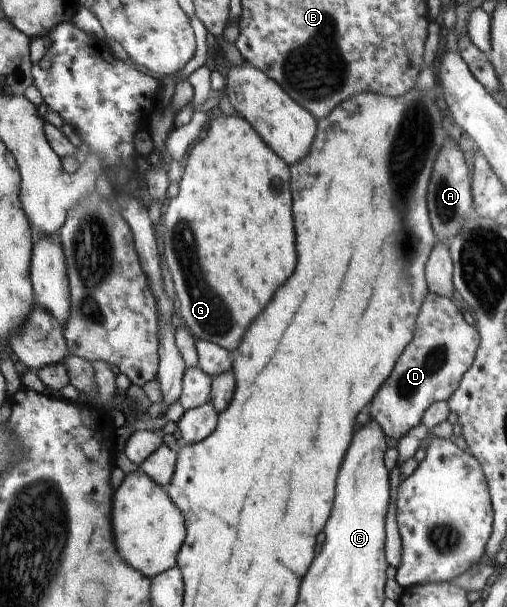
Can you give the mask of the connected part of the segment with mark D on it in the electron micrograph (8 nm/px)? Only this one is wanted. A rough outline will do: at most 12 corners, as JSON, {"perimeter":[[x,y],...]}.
{"perimeter":[[427,293],[371,418],[401,440],[448,401],[480,334]]}

